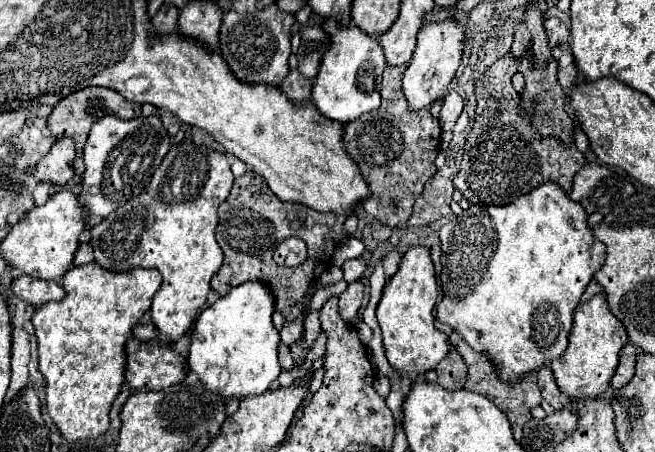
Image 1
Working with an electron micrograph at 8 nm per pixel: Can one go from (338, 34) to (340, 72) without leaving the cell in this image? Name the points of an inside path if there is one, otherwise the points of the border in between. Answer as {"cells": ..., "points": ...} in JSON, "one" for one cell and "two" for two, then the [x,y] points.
{"cells":"one","points":[[341,68]]}

